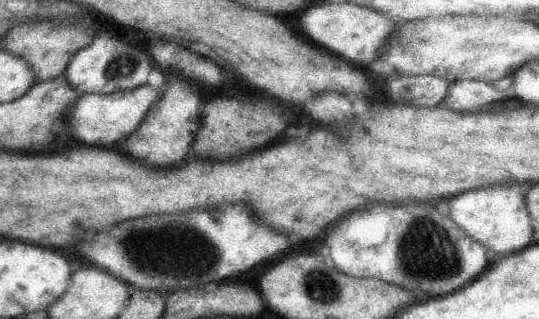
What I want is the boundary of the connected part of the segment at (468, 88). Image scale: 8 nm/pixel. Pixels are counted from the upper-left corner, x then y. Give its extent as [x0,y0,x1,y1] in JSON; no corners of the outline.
[440,80,510,111]

